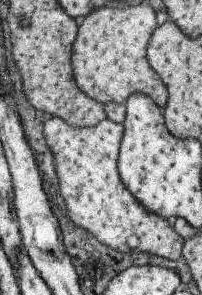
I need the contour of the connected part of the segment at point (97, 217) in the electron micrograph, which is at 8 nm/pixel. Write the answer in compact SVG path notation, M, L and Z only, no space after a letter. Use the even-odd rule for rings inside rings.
M51 117L42 128L42 137L47 149L53 157L54 171L58 180L58 191L65 208L67 216L74 226L83 229L94 236L102 245L120 253L140 252L164 258L165 260L177 260L181 257L183 239L168 225L165 219L153 213L147 212L128 193L122 185L117 172L117 157L119 143L123 134L123 125L114 123L106 117L93 126L76 128L68 125L64 120ZM136 237L134 249L128 247L128 239Z

